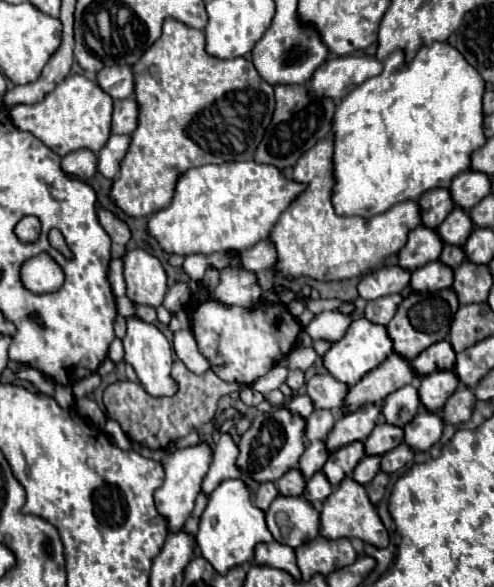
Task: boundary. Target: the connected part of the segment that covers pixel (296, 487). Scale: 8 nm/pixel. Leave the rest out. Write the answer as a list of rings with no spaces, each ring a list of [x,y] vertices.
[[[293,468],[293,470],[285,472],[275,484],[283,496],[301,496],[303,488],[305,488],[305,478],[299,468]]]

